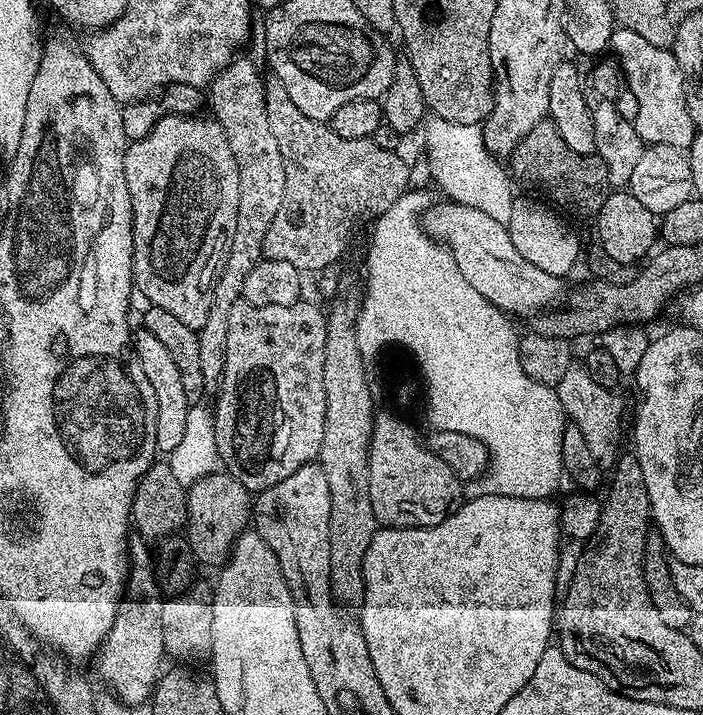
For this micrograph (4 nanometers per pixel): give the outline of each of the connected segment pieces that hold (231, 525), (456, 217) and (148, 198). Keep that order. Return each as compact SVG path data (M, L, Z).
M215 470L193 482L187 489L187 501L186 539L190 550L201 565L227 564L236 539L249 527L254 512L254 500L248 488L226 470Z
M433 203L431 208L425 210L422 227L437 244L447 248L454 262L458 262L462 278L466 278L466 282L470 282L470 286L474 286L474 290L486 298L486 302L513 317L531 317L559 305L565 299L565 281L526 262L526 258L518 254L507 227L502 222L494 222L494 218L482 214L482 210L474 210L474 206L443 203Z
M169 114L146 134L146 138L133 140L124 151L124 177L126 186L130 190L130 206L132 207L132 278L134 288L148 299L147 303L154 308L166 310L169 314L174 314L174 318L179 318L185 326L199 330L206 325L206 320L210 315L212 287L216 283L217 275L225 261L231 238L234 236L235 223L238 213L238 168L235 160L230 154L229 143L226 142L226 134L223 133L222 126L216 119L204 117L204 114Z

